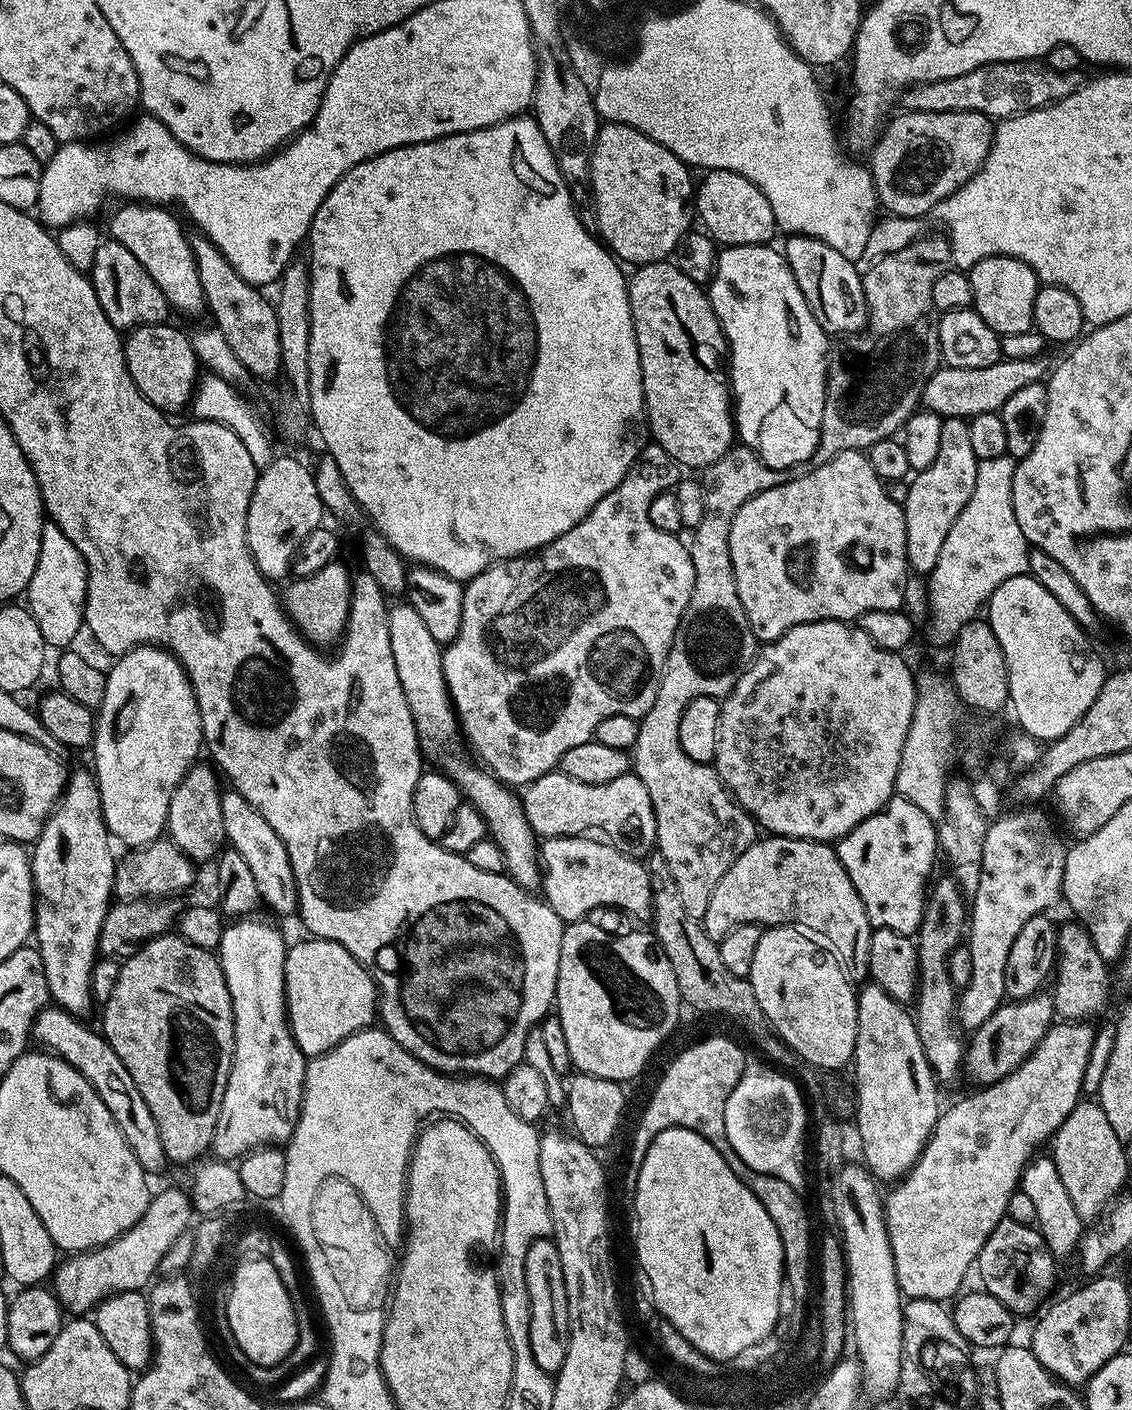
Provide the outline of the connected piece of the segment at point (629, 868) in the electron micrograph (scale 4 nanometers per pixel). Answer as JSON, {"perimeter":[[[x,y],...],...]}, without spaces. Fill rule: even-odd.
{"perimeter":[[[559,836],[544,840],[539,845],[542,869],[542,896],[547,904],[565,922],[585,919],[595,908],[621,908],[636,916],[647,917],[652,911],[652,887],[648,869],[637,857],[623,856],[603,839],[587,836]]]}

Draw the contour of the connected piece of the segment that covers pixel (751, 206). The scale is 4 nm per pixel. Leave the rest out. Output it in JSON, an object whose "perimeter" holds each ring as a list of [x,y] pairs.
{"perimeter":[[[708,170],[699,177],[694,188],[694,212],[704,225],[703,231],[708,234],[720,246],[733,244],[768,244],[772,235],[777,235],[774,210],[754,186],[742,174],[734,174],[730,170]]]}

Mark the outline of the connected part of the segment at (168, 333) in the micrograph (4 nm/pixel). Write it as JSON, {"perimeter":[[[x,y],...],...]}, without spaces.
{"perimeter":[[[172,322],[143,324],[141,328],[131,329],[123,337],[123,342],[130,378],[134,378],[134,386],[138,386],[154,407],[165,414],[173,414],[179,408],[187,409],[191,405],[202,365],[194,354],[192,337],[187,331],[184,333],[175,328]]]}

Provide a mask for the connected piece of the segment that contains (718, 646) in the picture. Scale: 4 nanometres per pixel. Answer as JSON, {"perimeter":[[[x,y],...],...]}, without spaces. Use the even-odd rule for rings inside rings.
{"perimeter":[[[733,446],[703,473],[706,510],[702,514],[702,522],[698,522],[698,526],[690,532],[694,590],[668,651],[666,666],[658,682],[658,694],[654,694],[654,706],[650,706],[650,710],[646,710],[646,714],[639,717],[640,729],[636,747],[630,752],[634,775],[642,782],[642,786],[646,786],[646,794],[650,794],[650,802],[654,806],[656,848],[662,858],[666,858],[666,866],[670,866],[674,882],[678,882],[678,894],[682,894],[682,906],[686,914],[698,921],[703,921],[710,894],[714,894],[714,886],[722,882],[722,874],[726,874],[726,870],[730,870],[730,866],[734,866],[734,862],[738,862],[738,858],[746,854],[748,847],[758,838],[758,825],[751,814],[732,797],[712,764],[694,762],[694,758],[690,758],[686,750],[682,750],[682,742],[678,742],[678,730],[682,723],[682,714],[686,706],[694,702],[694,698],[729,696],[738,678],[742,678],[742,674],[756,657],[758,641],[754,630],[750,630],[750,622],[746,618],[746,610],[742,610],[742,602],[738,602],[738,586],[734,582],[734,566],[730,562],[730,526],[734,522],[734,514],[742,510],[742,502],[750,502],[754,494],[762,494],[762,490],[770,490],[770,486],[785,484],[793,475],[791,468],[766,467],[756,456],[755,450],[743,446]]]}

